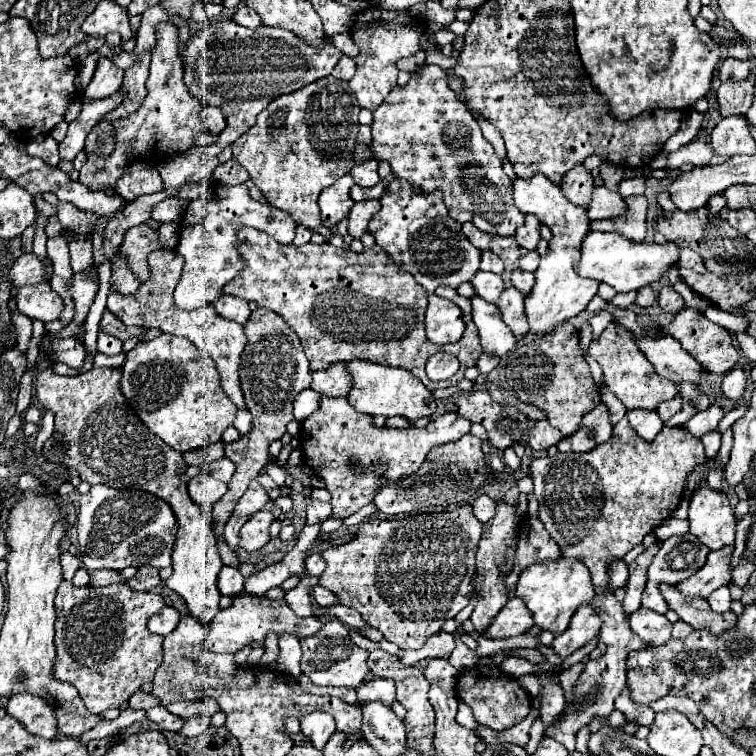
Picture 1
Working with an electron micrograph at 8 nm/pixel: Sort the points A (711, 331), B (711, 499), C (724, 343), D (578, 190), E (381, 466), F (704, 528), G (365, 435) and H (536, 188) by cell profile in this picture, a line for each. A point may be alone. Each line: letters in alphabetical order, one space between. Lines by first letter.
A C
B F
D
E G
H

